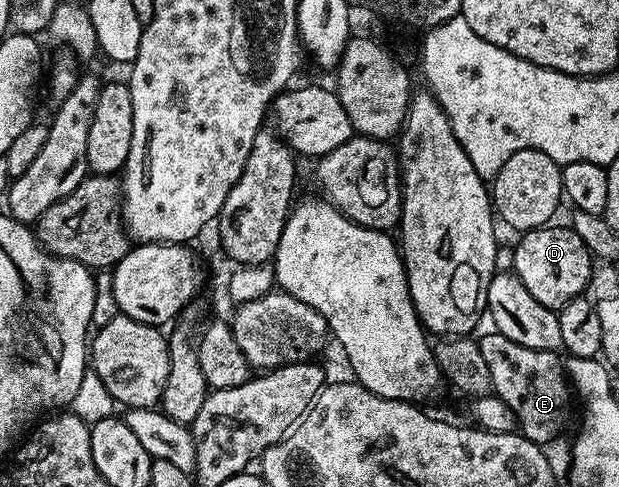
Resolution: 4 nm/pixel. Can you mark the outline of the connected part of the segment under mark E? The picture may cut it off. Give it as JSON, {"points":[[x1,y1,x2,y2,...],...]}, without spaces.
{"points":[[496,333,480,336,483,361,487,361,487,370,491,372,492,394,498,395,511,409,511,413,517,419,517,427,520,434,532,441,548,445,557,434,565,427,569,419,569,395,571,399,571,384,567,378,565,364,562,356,557,356,556,350,527,349,527,345,519,345,507,337]]}

